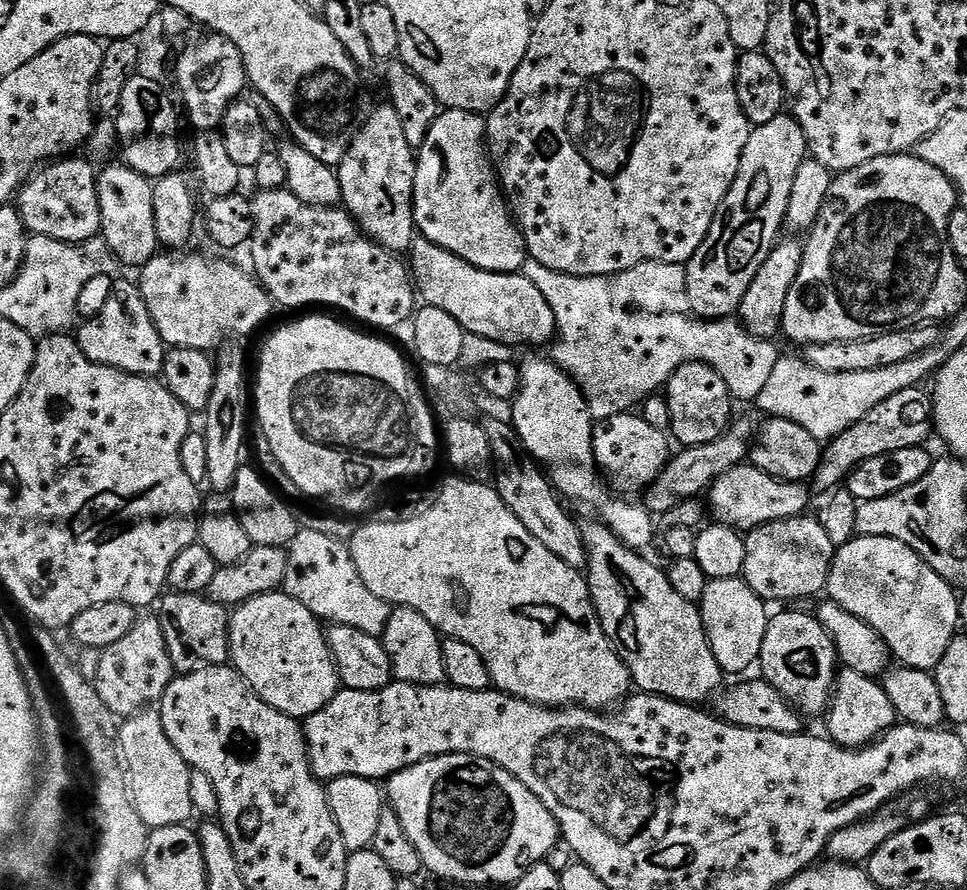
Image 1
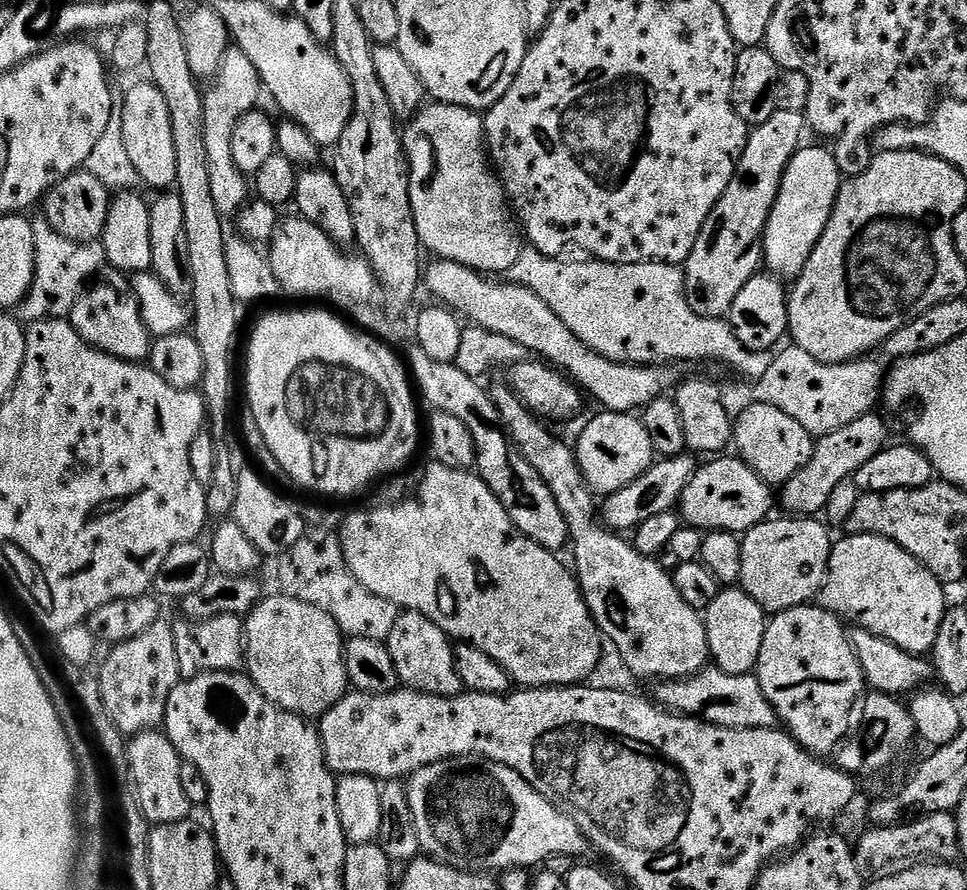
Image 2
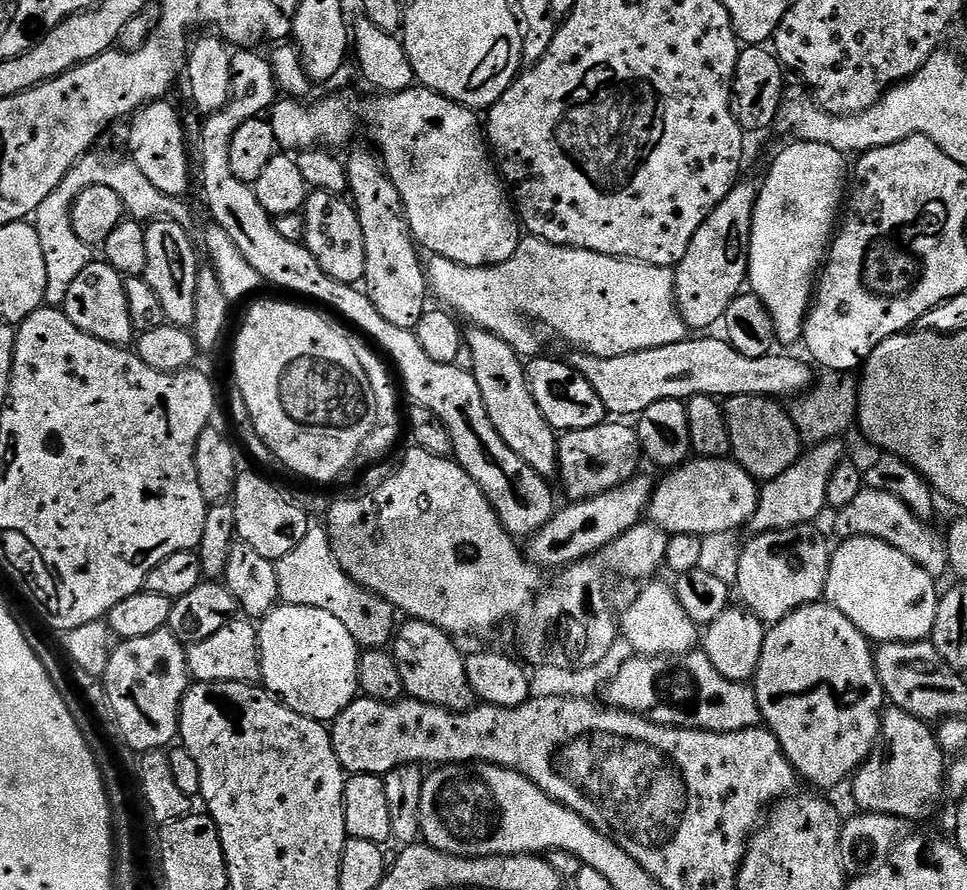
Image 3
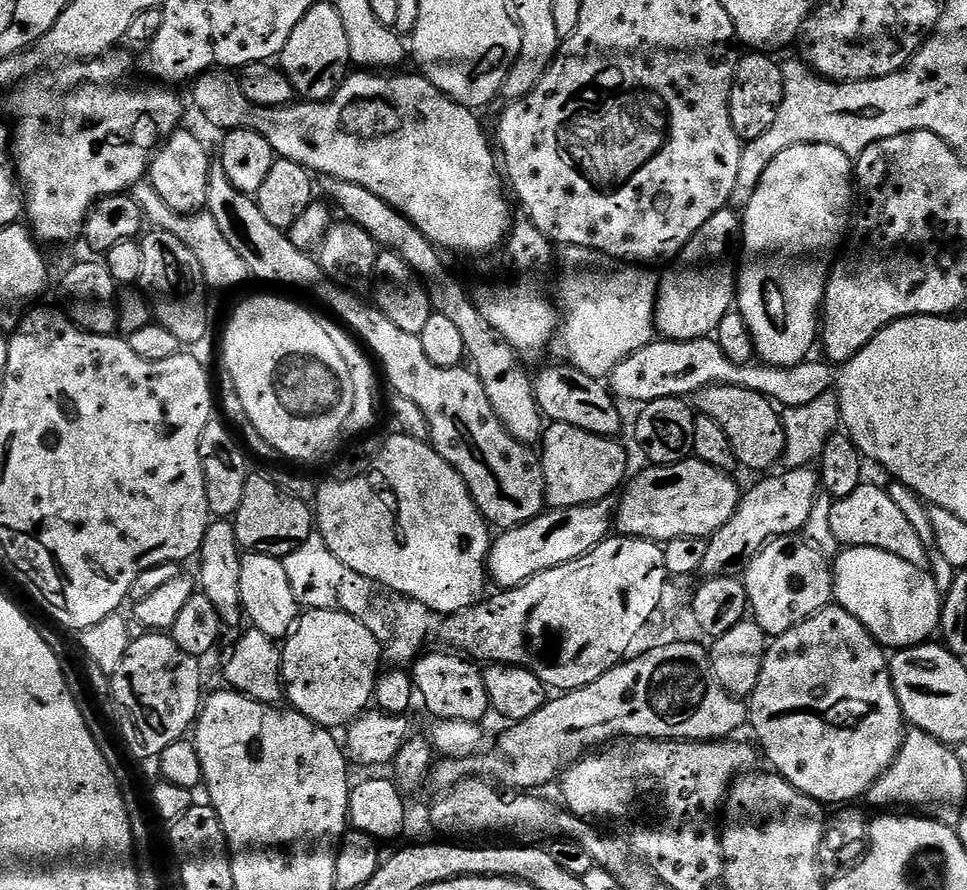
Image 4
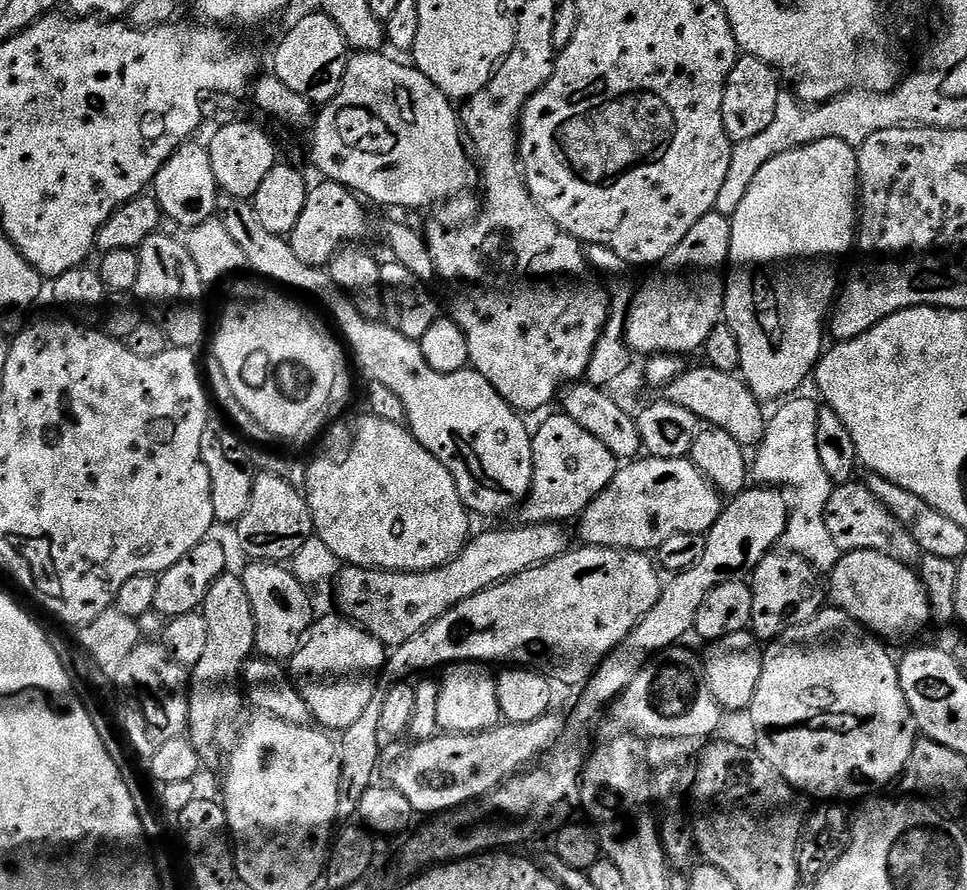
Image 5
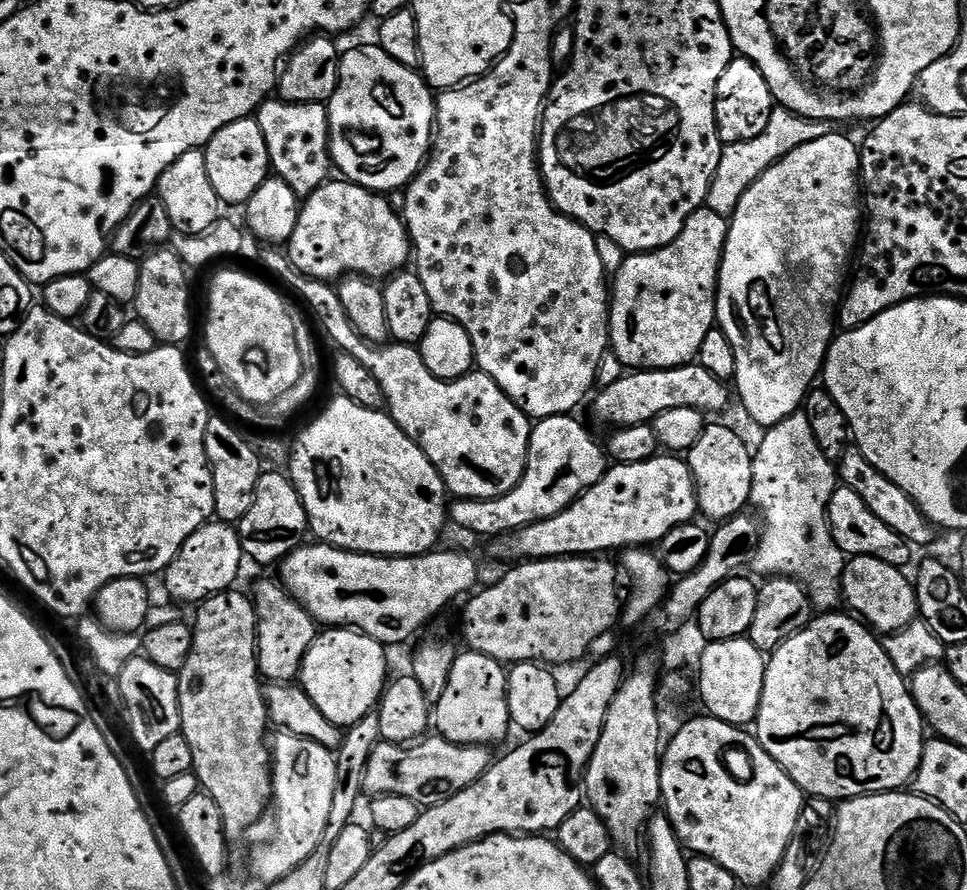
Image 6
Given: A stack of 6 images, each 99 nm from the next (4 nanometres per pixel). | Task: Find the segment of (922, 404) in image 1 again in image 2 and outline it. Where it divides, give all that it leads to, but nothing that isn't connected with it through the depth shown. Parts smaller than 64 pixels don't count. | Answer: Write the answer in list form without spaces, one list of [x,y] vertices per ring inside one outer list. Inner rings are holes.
[[[876,415],[858,418],[858,422],[850,422],[850,426],[842,426],[842,430],[834,430],[834,434],[826,434],[815,441],[816,452],[810,463],[802,466],[802,470],[798,470],[798,474],[779,489],[778,504],[788,511],[785,513],[796,518],[819,517],[827,509],[834,489],[842,481],[853,479],[860,468],[885,449],[890,440],[888,424]]]

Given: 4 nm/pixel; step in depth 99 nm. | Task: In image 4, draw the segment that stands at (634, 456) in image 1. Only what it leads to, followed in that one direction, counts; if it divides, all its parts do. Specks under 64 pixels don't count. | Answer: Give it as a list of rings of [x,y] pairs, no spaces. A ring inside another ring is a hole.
[[[549,423],[542,437],[544,499],[547,507],[569,508],[609,499],[613,495],[611,492],[615,493],[629,475],[628,452],[620,442],[611,436],[590,434],[578,426]]]

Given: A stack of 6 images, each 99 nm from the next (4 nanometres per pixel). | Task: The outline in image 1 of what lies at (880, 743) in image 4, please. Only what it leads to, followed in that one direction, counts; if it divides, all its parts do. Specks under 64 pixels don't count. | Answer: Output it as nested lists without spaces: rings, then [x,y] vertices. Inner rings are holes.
[[[780,612],[771,617],[766,630],[766,638],[762,638],[762,650],[758,661],[759,675],[778,690],[805,717],[823,717],[828,711],[832,699],[832,690],[836,686],[838,657],[836,647],[830,634],[818,623],[815,615],[804,612]]]

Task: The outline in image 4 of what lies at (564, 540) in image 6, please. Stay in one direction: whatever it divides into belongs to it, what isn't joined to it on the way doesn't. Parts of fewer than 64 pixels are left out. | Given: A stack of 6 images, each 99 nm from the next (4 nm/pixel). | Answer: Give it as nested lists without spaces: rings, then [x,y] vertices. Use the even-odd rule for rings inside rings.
[[[695,458],[677,464],[648,466],[645,472],[634,476],[619,493],[614,528],[621,536],[637,536],[643,540],[667,542],[687,536],[712,536],[730,522],[742,495],[742,488],[728,477],[731,475],[725,469],[703,464]]]

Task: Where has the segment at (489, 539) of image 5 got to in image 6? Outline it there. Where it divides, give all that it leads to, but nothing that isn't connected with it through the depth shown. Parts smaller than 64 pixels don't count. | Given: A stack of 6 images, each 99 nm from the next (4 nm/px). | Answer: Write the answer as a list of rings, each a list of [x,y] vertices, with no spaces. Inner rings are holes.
[[[308,542],[282,561],[278,579],[317,625],[355,628],[379,644],[391,646],[410,639],[447,604],[477,587],[480,568],[474,557],[440,551],[425,556],[367,556],[323,542]]]

